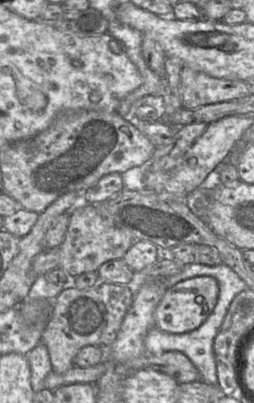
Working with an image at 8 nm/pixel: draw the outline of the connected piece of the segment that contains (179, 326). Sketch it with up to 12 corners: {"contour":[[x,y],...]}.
{"contour":[[196,276],[168,287],[155,327],[198,328],[219,296],[217,280]]}

